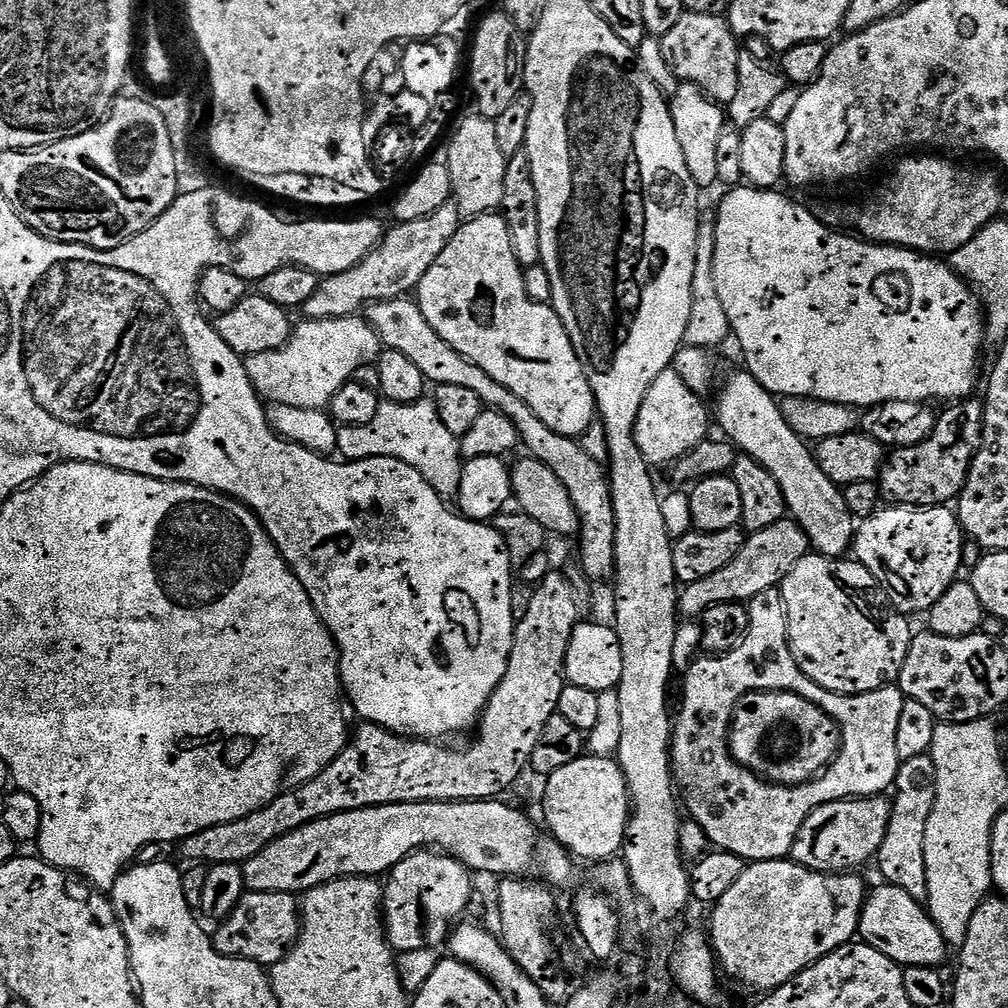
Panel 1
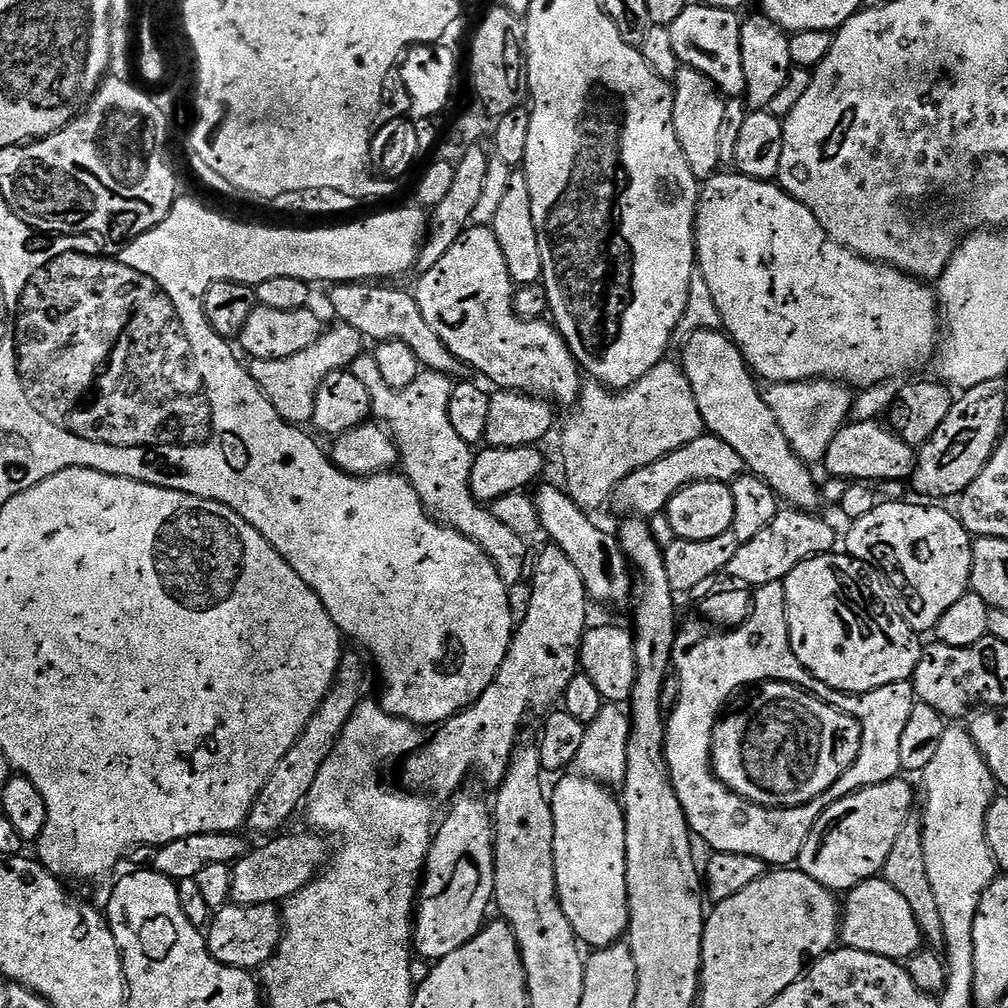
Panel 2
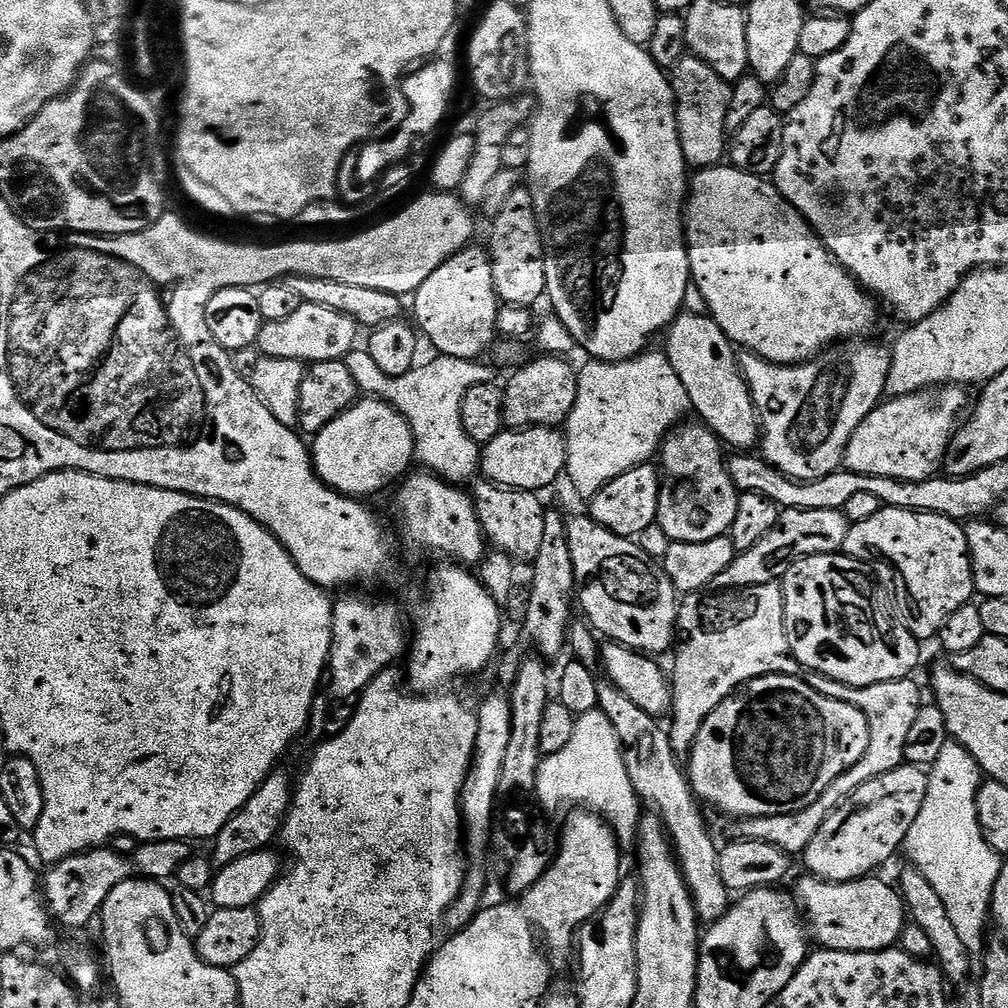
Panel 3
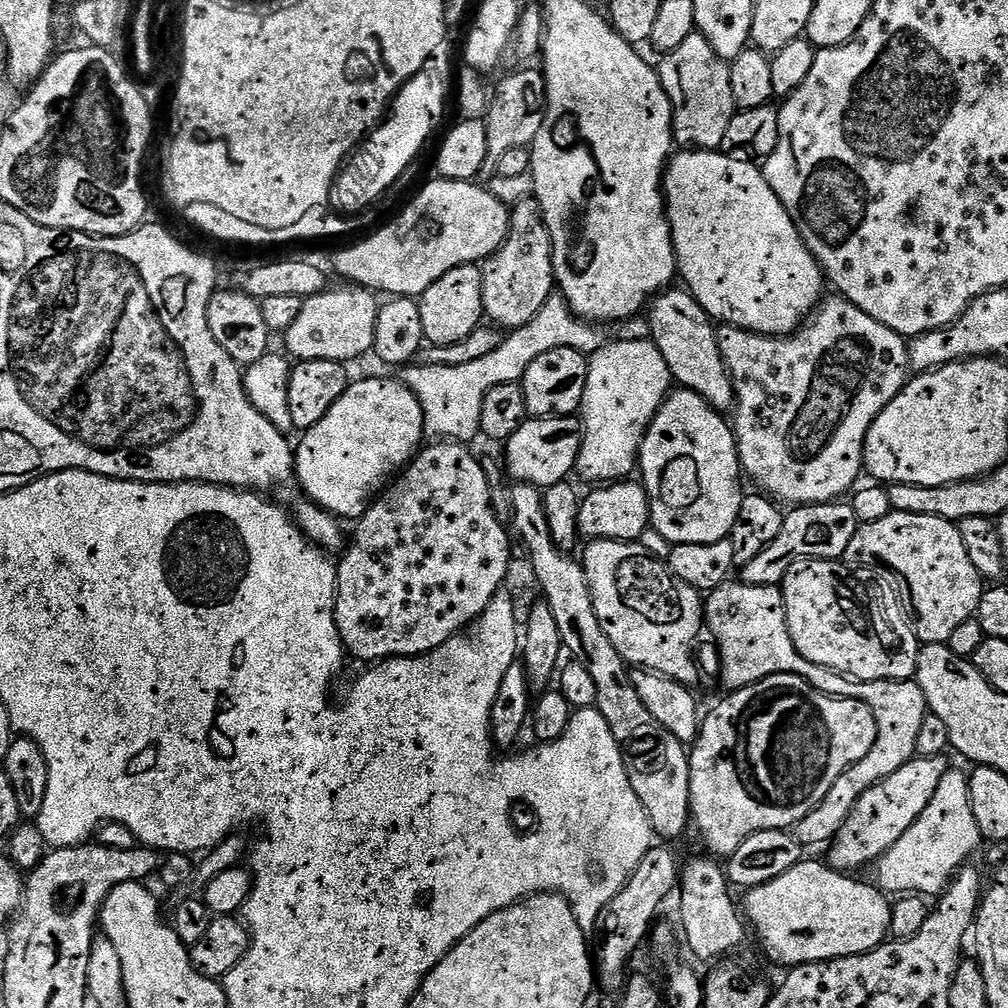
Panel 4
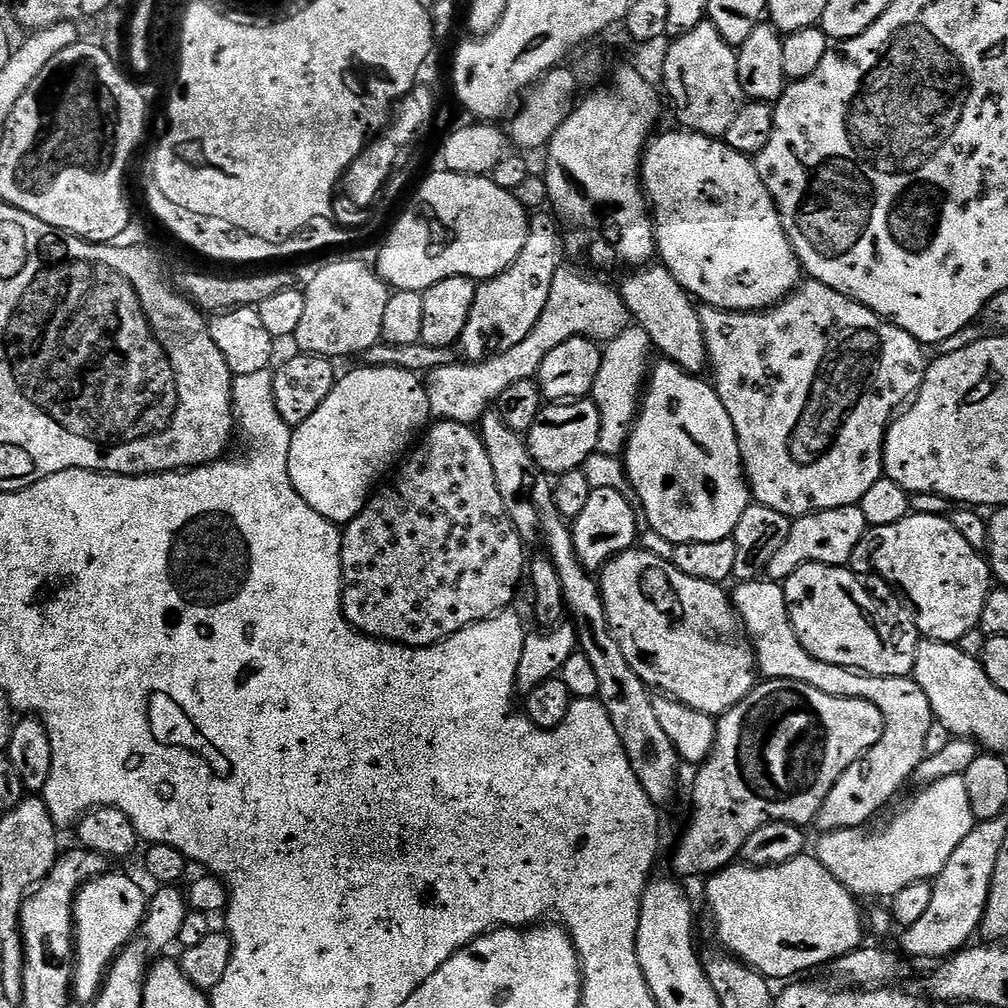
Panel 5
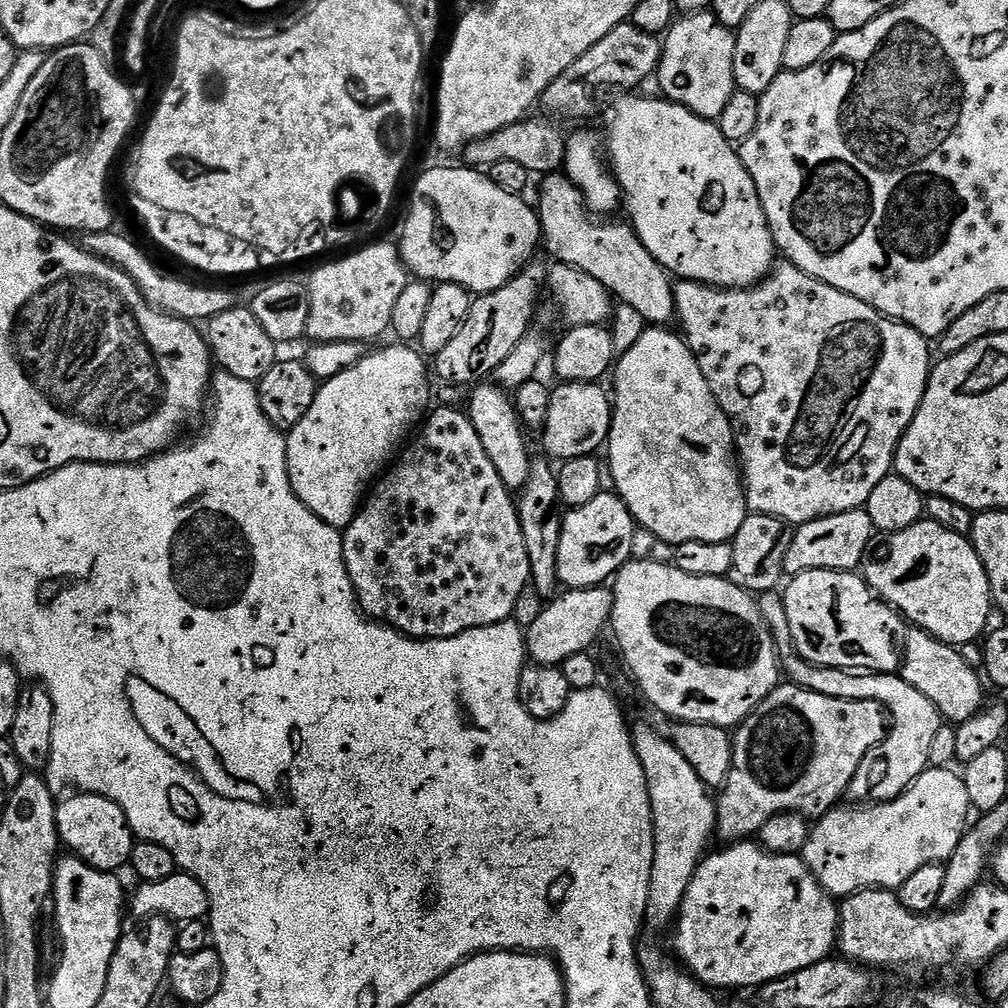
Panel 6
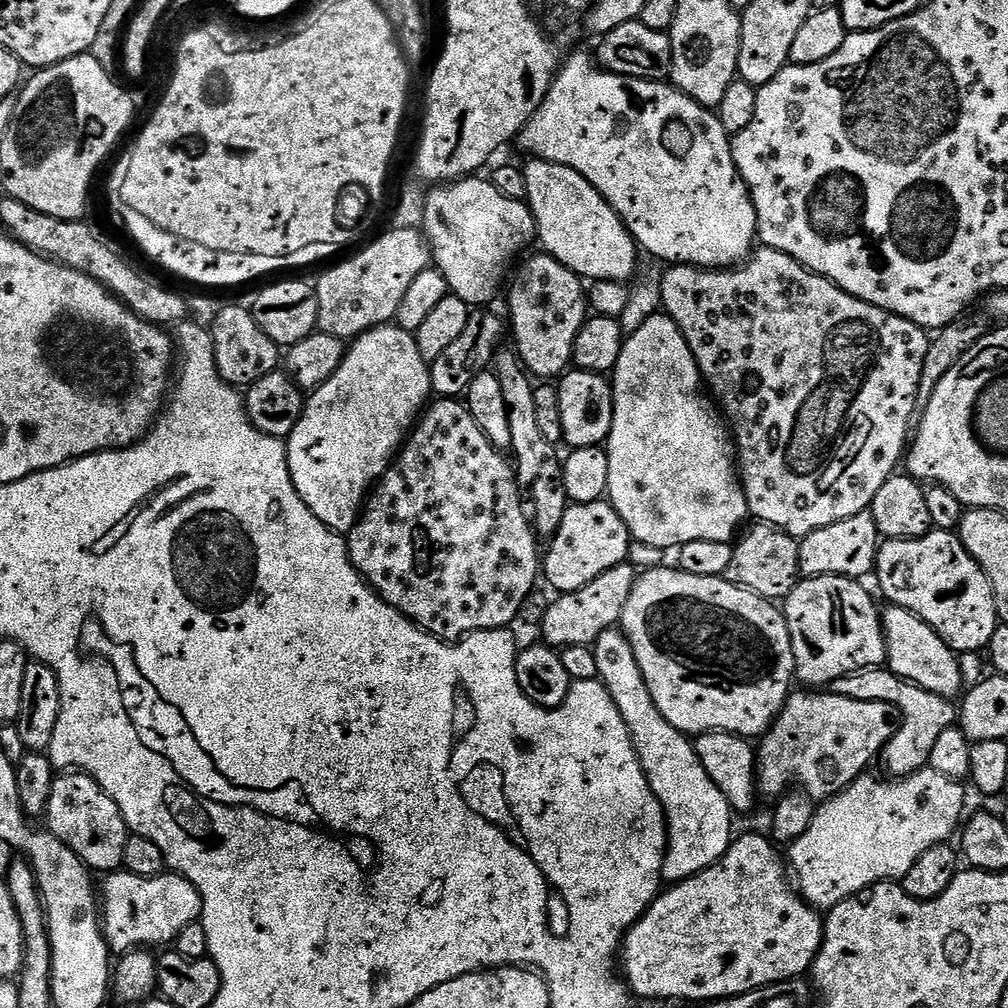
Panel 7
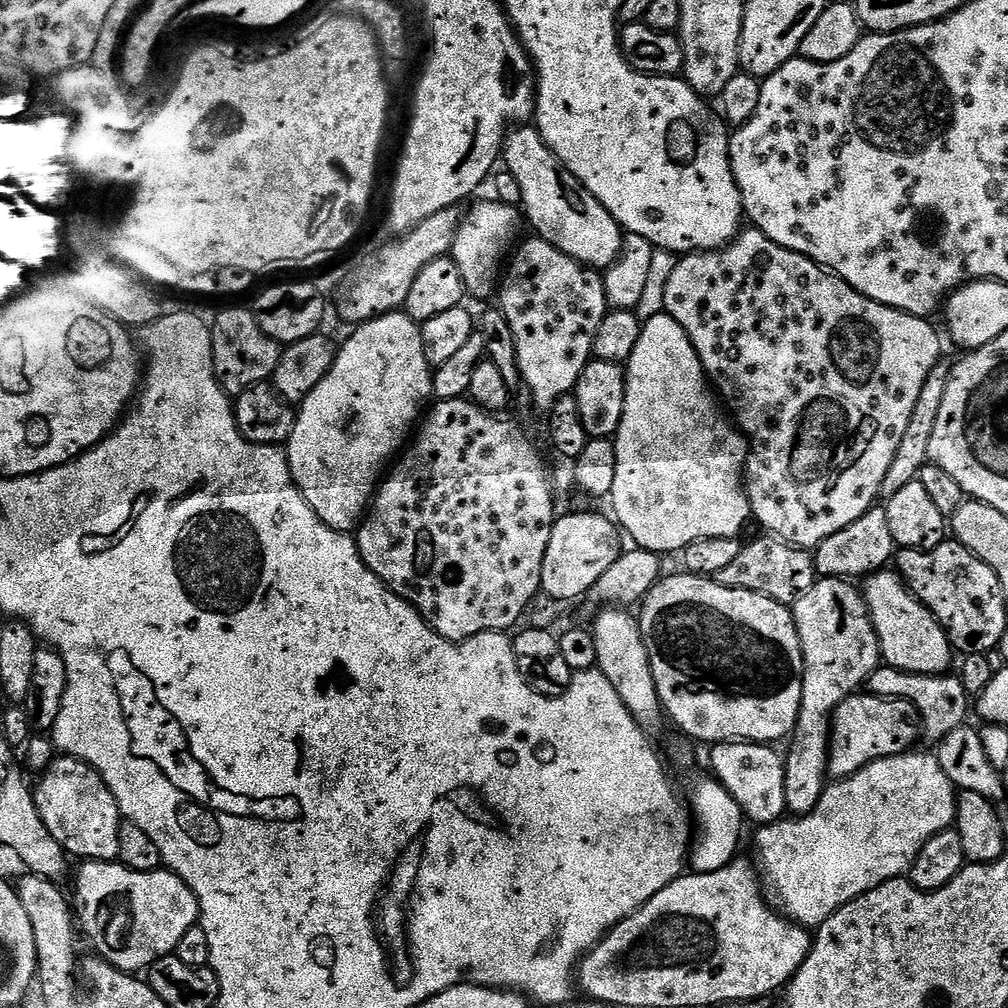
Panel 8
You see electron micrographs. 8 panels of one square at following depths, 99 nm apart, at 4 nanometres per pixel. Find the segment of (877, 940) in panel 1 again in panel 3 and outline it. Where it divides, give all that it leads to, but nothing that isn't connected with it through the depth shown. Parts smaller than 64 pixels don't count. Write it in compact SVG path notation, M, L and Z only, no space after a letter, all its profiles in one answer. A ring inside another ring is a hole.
M807 878L794 888L807 927L821 949L830 952L883 952L899 941L906 923L904 897L884 880L865 878L830 884Z

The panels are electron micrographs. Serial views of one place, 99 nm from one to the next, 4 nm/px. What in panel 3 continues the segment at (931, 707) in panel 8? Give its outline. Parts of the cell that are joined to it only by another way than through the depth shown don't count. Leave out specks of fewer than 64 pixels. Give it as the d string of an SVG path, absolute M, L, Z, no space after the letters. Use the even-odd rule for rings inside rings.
M779 583L763 584L757 588L749 588L743 594L736 594L733 600L724 600L719 604L718 601L703 600L705 597L700 594L692 594L687 597L688 600L679 605L680 618L678 621L678 643L675 645L674 653L676 657L672 660L672 672L670 668L670 683L672 686L673 710L670 714L672 720L672 728L670 724L670 735L672 738L672 748L677 754L691 753L694 742L698 738L698 730L702 730L702 722L706 722L706 718L710 718L710 714L722 703L727 696L733 695L737 690L745 687L749 680L757 680L759 676L800 676L802 669L800 663L794 658L794 654L790 650L790 642L786 638L786 626L784 625L784 589ZM719 620L733 620L736 624L728 624L725 628L711 628L708 623L716 624ZM805 671L802 679L818 694L826 698L834 698L838 702L846 702L862 714L866 714L870 726L870 746L866 754L852 768L846 771L835 780L806 810L798 810L789 816L763 816L762 818L744 818L739 821L736 828L736 836L741 840L753 840L759 844L769 844L778 850L787 852L789 856L799 857L814 842L814 836L826 818L835 808L846 800L854 790L858 790L866 782L870 782L876 776L886 774L890 770L899 768L904 763L904 751L906 750L906 738L910 735L914 718L918 718L918 710L922 706L920 700L920 688L915 684L915 679L895 680L894 682L882 682L869 688L855 688L846 686L842 682L834 682L817 672Z

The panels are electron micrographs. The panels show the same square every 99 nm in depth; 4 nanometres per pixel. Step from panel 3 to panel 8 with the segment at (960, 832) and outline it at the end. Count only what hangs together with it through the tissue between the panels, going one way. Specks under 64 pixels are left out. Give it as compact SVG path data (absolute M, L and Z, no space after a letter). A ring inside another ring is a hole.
M909 750L904 753L902 756L887 756L886 758L882 758L881 760L876 760L873 764L866 765L862 770L858 770L853 774L853 776L847 778L837 779L835 782L829 783L827 787L825 787L824 793L820 795L820 801L818 802L818 806L814 811L812 811L808 816L802 816L799 818L781 818L776 821L774 824L765 824L763 827L759 829L760 832L756 836L756 860L755 863L759 865L762 869L763 879L766 881L767 891L770 893L772 891L772 896L777 900L780 905L778 905L779 911L783 913L788 920L790 920L794 924L800 925L801 928L807 928L809 930L815 930L819 928L822 922L826 922L826 918L830 918L834 915L839 908L842 906L846 906L853 900L854 898L858 898L864 892L868 892L871 888L877 888L880 884L885 884L887 880L894 880L900 877L903 877L905 873L907 873L908 869L912 867L912 863L914 862L914 858L917 854L922 850L922 846L926 846L926 842L930 842L930 838L934 838L934 834L938 834L939 832L949 831L953 827L954 821L956 819L956 797L958 795L957 789L950 782L950 778L946 775L946 773L942 770L942 766L940 765L939 759L935 755L932 756L919 756L916 753L916 750Z

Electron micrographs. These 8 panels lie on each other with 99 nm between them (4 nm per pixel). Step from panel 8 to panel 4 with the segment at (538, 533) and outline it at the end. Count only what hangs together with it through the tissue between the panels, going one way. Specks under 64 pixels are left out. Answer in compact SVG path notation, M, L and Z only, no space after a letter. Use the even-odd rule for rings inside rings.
M432 442L432 445L430 444L421 447L403 471L383 489L384 496L377 495L369 503L364 515L355 521L356 529L350 532L350 539L342 552L344 557L336 564L336 625L340 641L344 643L344 651L351 659L353 656L356 660L379 662L390 660L394 656L424 656L427 652L433 652L435 648L441 648L451 636L459 636L469 626L475 625L486 610L486 606L490 606L494 594L498 594L505 587L504 579L513 563L513 541L510 539L505 521L504 524L500 521L500 516L492 505L492 488L488 485L488 476L484 473L483 466L476 461L476 456L468 449L471 447L467 443Z

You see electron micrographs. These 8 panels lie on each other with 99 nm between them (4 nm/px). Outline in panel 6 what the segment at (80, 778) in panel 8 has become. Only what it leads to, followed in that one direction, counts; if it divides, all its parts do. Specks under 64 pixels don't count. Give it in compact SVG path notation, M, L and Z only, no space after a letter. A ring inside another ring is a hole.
M82 791L65 795L56 805L56 825L61 845L71 855L87 862L91 868L116 874L121 871L119 868L123 864L125 867L132 859L132 827L130 822L126 822L123 810L110 802L110 798Z

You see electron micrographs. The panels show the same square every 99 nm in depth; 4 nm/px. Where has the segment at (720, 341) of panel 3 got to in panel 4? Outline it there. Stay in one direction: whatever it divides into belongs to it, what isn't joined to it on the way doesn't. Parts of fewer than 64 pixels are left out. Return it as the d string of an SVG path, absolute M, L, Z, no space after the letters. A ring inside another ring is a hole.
M680 286L669 287L651 301L650 307L646 312L647 316L648 328L652 331L650 339L653 344L658 346L658 350L662 350L662 358L666 358L666 366L670 366L670 374L673 381L679 387L689 388L692 392L696 392L717 412L721 414L727 413L727 408L729 411L734 404L732 375L728 373L722 354L718 350L716 328L713 321L709 319L706 310L702 310L700 303L692 297L692 293Z

